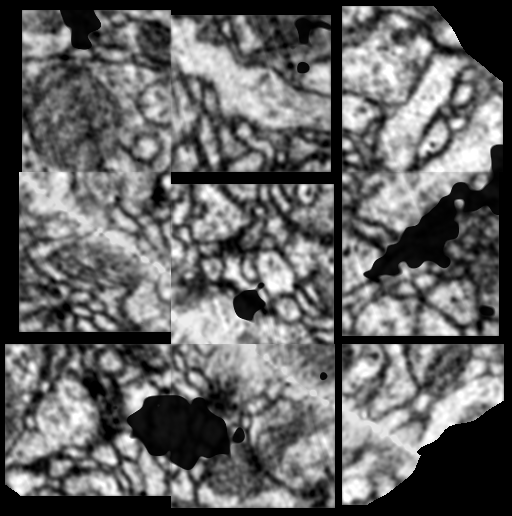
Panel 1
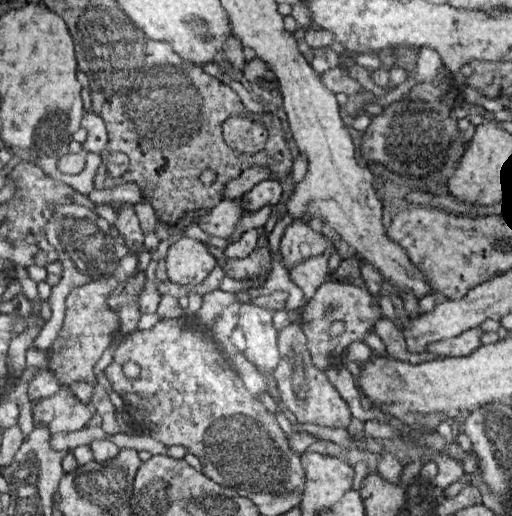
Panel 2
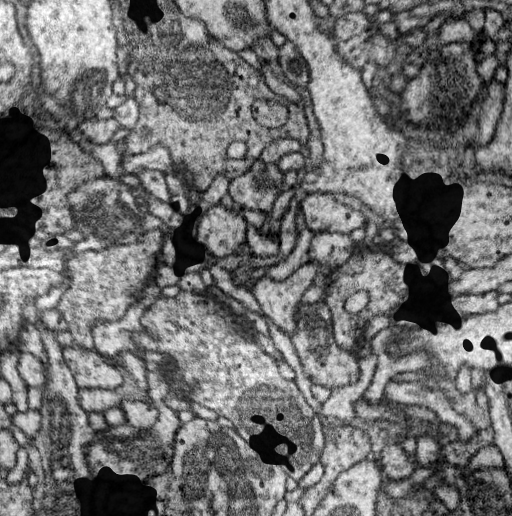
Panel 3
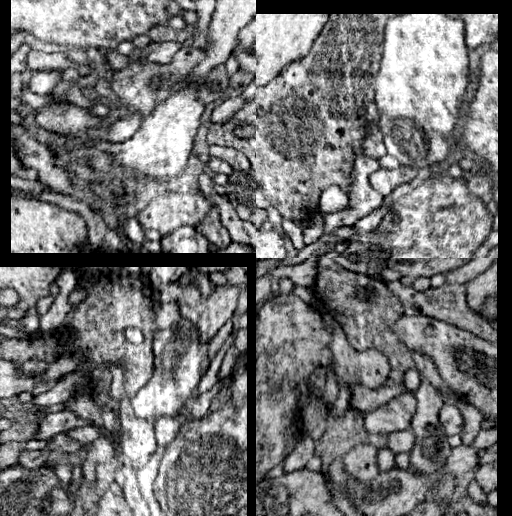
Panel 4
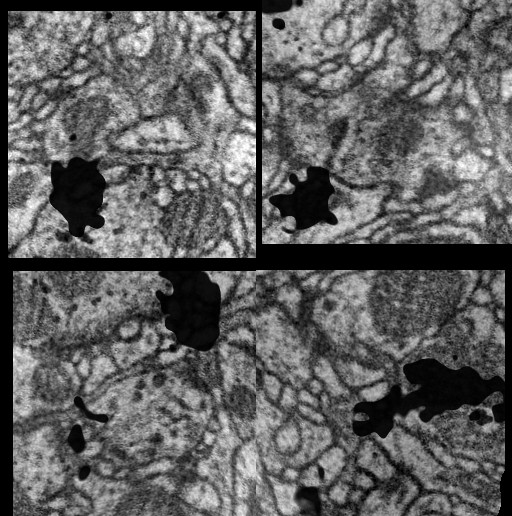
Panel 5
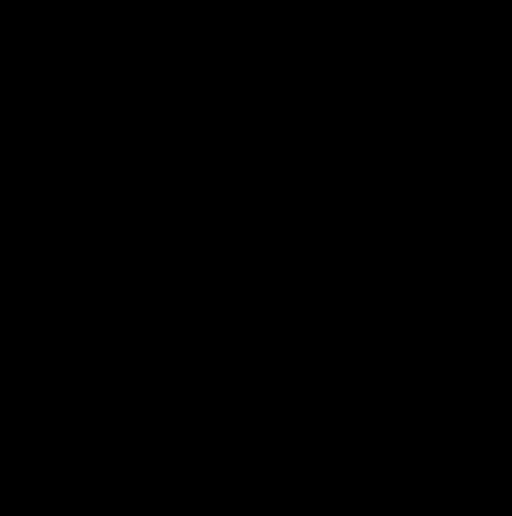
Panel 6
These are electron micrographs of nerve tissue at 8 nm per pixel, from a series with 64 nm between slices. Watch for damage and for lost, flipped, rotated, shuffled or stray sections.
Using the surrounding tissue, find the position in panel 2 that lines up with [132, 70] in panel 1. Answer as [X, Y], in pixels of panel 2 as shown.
[232, 96]

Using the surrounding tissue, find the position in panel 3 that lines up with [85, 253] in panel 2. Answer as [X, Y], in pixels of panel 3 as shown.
[99, 222]

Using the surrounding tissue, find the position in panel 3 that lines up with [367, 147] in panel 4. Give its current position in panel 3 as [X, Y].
[129, 95]

